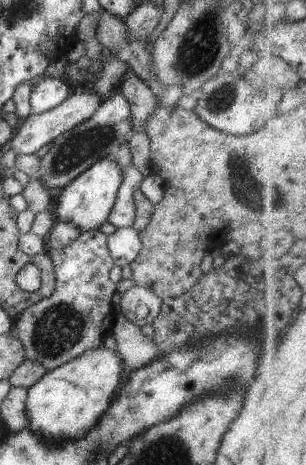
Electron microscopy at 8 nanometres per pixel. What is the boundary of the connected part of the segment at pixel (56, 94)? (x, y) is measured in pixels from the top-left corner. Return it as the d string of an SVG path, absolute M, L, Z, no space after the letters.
M47 77L33 86L30 96L34 114L39 114L60 105L70 95L69 85L54 77Z

